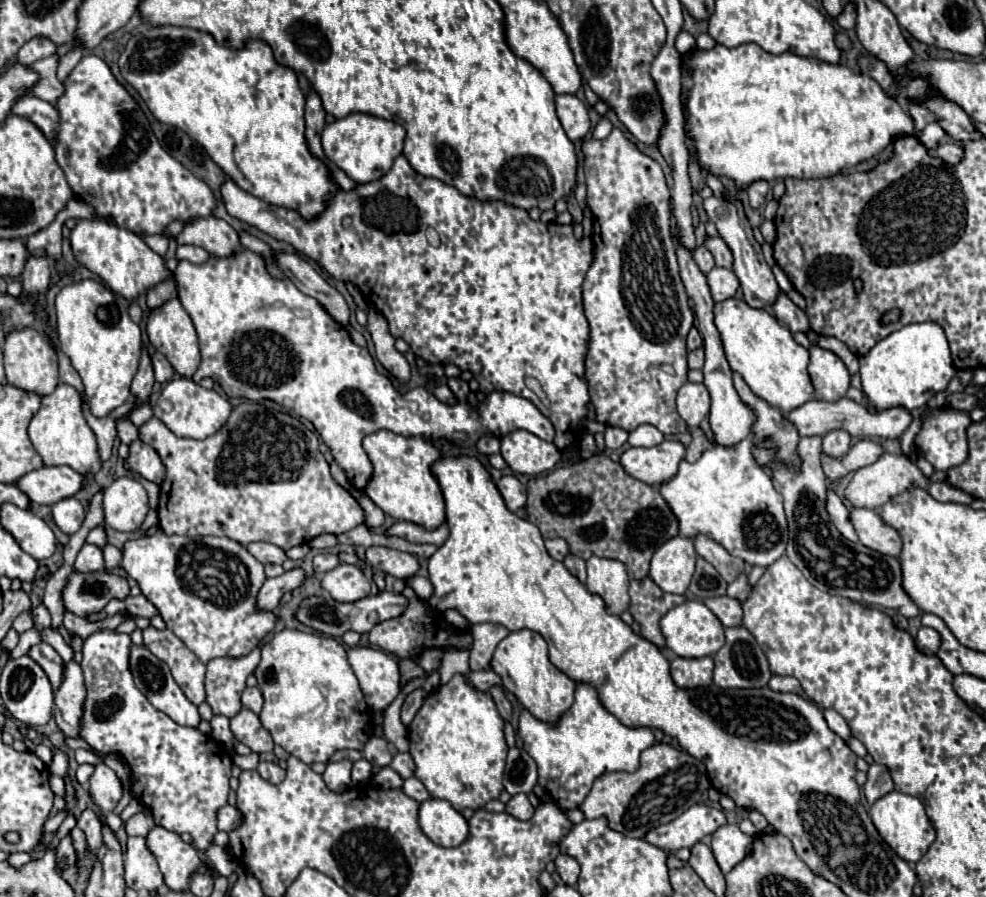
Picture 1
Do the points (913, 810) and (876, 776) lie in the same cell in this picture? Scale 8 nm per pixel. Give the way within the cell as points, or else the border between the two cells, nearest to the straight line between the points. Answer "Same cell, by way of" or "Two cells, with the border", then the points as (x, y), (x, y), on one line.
Two cells, with the border (871, 805), (873, 805), (877, 800), (879, 800), (879, 798), (885, 796), (885, 794), (892, 792), (894, 789)

